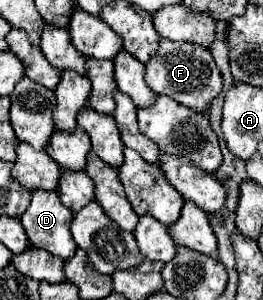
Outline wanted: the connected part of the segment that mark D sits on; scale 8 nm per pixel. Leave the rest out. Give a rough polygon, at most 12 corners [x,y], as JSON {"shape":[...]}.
{"shape":[[32,191],[20,217],[30,243],[64,261],[76,251],[72,211]]}

